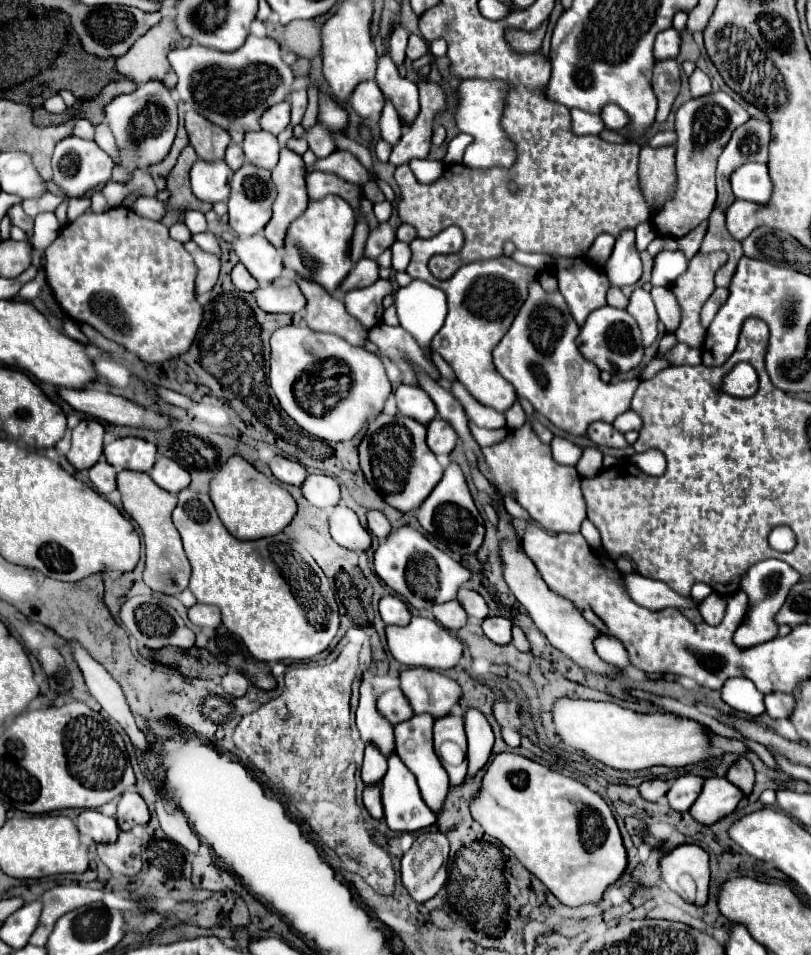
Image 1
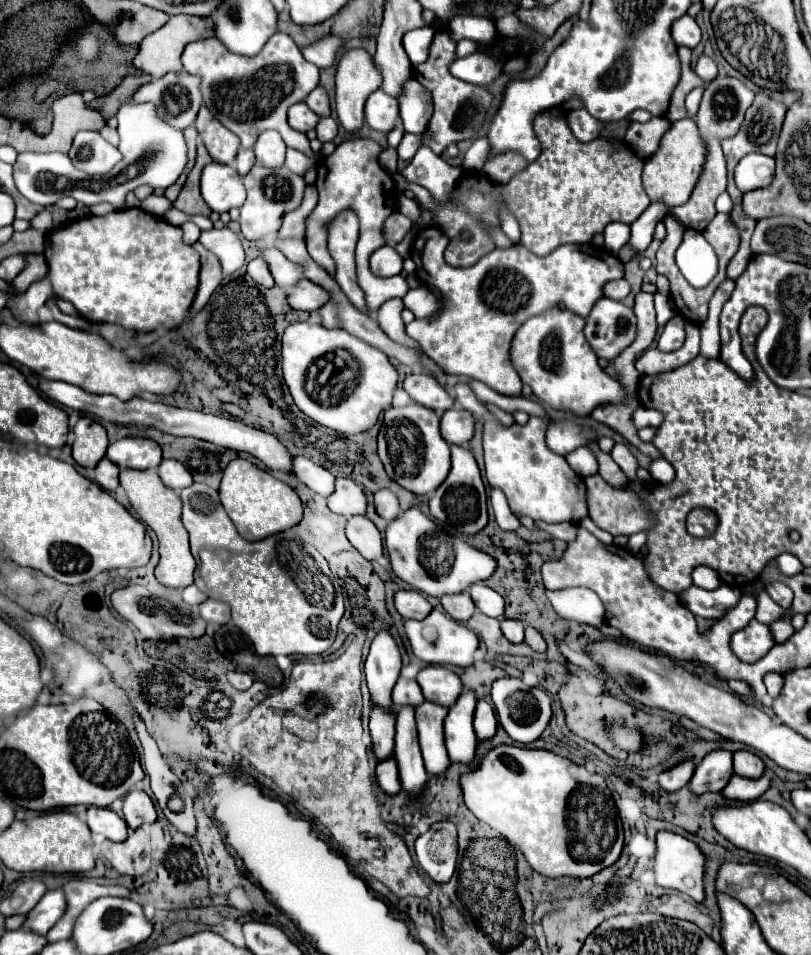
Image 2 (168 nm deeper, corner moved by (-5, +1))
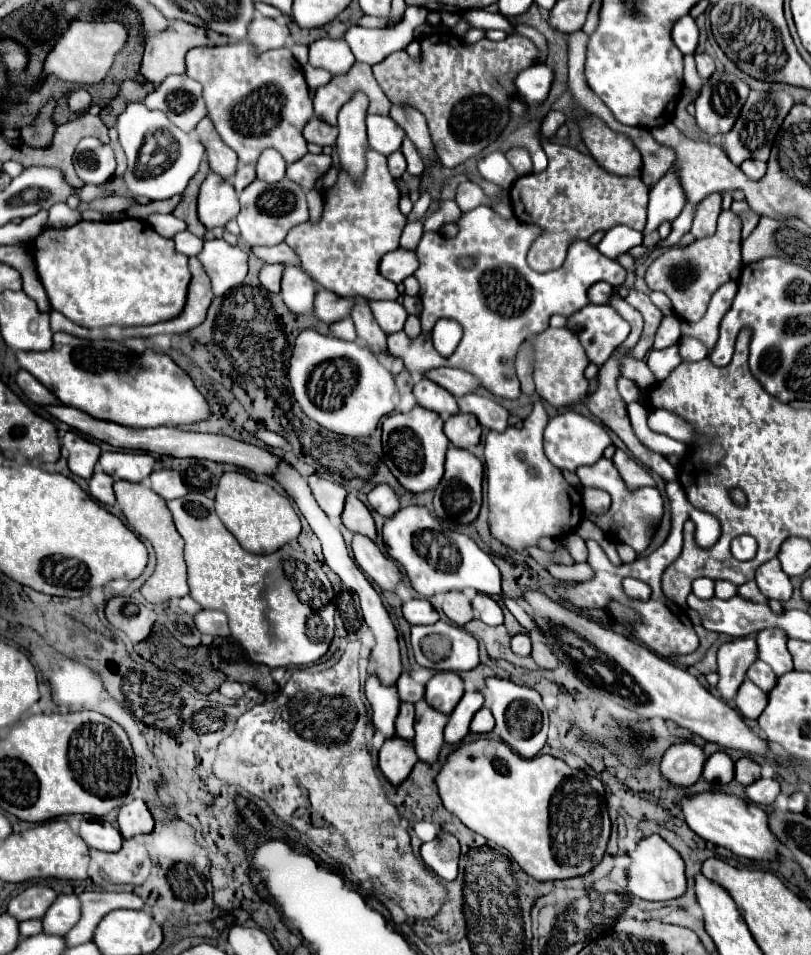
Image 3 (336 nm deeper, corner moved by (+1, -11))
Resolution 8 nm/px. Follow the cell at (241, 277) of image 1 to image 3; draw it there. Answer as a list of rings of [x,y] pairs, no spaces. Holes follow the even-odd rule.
[[[263,265],[261,271],[259,271],[259,283],[261,283],[269,293],[279,293],[281,273],[283,273],[283,265]]]

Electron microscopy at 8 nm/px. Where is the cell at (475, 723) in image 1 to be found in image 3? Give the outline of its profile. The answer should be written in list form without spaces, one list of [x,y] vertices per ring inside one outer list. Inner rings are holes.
[[[481,707],[473,721],[471,721],[471,733],[489,733],[495,727],[495,719],[487,707]]]

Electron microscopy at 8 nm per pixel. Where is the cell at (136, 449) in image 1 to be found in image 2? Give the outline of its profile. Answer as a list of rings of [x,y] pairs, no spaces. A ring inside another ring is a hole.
[[[125,437],[107,447],[107,459],[123,469],[157,469],[161,447],[153,439]]]

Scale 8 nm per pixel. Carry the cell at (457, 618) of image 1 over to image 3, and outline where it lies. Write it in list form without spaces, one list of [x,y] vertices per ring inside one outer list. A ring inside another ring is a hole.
[[[449,591],[445,593],[445,601],[443,601],[443,613],[449,617],[449,621],[453,621],[455,625],[463,627],[465,623],[469,623],[475,615],[471,609],[471,601],[457,591]]]

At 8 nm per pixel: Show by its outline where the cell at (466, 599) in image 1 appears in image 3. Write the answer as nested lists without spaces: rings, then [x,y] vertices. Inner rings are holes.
[[[477,593],[471,599],[471,605],[473,605],[475,617],[481,619],[485,625],[501,625],[503,623],[503,611],[491,595]]]

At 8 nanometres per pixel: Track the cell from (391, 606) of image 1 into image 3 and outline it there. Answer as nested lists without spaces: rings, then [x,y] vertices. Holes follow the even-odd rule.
[[[411,599],[403,603],[401,611],[409,625],[433,625],[439,619],[437,611],[431,607],[427,599]]]

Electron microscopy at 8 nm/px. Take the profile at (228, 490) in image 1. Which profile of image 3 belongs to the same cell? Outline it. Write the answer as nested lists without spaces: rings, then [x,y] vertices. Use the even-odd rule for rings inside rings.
[[[231,471],[221,477],[215,495],[215,509],[239,545],[251,553],[273,553],[281,545],[297,539],[301,533],[301,521],[289,499],[279,495],[267,483],[253,481],[239,471]]]

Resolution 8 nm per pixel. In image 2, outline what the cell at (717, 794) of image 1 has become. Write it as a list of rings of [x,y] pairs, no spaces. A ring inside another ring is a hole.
[[[733,775],[729,785],[721,793],[727,799],[753,801],[753,799],[759,799],[769,787],[771,787],[771,779],[767,775],[763,775],[759,779],[747,779],[747,777],[741,777],[741,775]]]

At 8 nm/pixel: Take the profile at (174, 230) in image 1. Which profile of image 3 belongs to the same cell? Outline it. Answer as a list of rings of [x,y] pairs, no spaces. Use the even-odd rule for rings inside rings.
[[[181,231],[173,237],[175,241],[175,249],[187,257],[193,257],[193,255],[199,255],[199,251],[203,249],[203,239],[191,235],[189,231]]]

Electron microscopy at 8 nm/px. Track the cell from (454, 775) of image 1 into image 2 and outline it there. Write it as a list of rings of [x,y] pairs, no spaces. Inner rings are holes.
[[[465,689],[457,703],[449,709],[445,719],[445,743],[451,761],[469,763],[475,755],[477,735],[473,731],[473,711],[477,705],[477,697],[473,691]]]

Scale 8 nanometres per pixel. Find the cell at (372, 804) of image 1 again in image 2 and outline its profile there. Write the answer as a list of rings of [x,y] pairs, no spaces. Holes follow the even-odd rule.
[[[389,757],[385,761],[379,761],[377,769],[375,769],[377,781],[381,785],[381,789],[389,795],[395,795],[401,791],[401,781],[399,781],[399,769],[397,769],[397,761],[395,757]]]

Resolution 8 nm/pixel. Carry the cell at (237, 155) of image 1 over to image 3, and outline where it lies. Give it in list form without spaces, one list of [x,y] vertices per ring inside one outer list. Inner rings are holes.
[[[239,163],[237,173],[235,173],[235,177],[231,179],[231,183],[233,183],[233,187],[237,189],[237,193],[241,193],[253,179],[255,179],[255,167],[253,167],[253,165],[247,165],[247,163]]]

